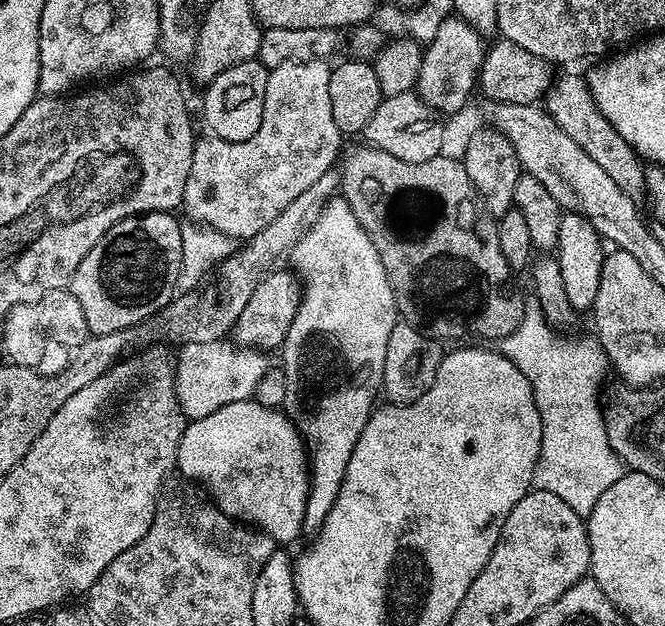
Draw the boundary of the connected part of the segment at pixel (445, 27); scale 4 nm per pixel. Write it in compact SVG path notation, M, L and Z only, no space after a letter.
M451 14L442 22L432 41L426 44L420 57L420 77L415 86L415 93L420 101L430 106L441 117L456 116L468 104L468 98L478 84L480 67L486 51L485 37Z

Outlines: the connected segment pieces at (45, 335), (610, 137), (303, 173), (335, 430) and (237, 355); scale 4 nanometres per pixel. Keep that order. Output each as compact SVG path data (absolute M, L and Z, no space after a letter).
M59 288L47 292L41 300L29 304L16 304L8 311L4 332L4 352L11 363L23 368L34 368L43 376L52 376L64 367L70 353L84 345L90 333L86 318L82 318L82 306L71 290Z
M583 75L564 76L555 81L552 87L548 89L546 97L546 109L550 118L554 118L558 126L574 138L578 145L586 154L590 154L594 161L598 162L604 173L611 177L613 182L626 192L626 194L640 198L645 195L644 191L644 170L642 163L636 151L628 145L626 138L606 122L606 118L598 110L594 98L588 89L588 81Z
M323 59L310 61L287 61L284 65L271 69L268 73L268 81L266 82L266 100L262 102L262 114L260 115L259 124L255 125L254 131L245 140L236 140L240 138L208 138L212 140L197 139L196 145L192 147L192 165L190 166L190 174L186 178L186 190L184 191L184 199L182 201L183 211L188 211L193 221L201 226L213 228L216 232L221 232L227 236L233 236L237 242L245 242L251 239L252 236L258 234L264 226L268 226L270 222L277 218L282 210L290 202L294 201L298 195L305 193L306 190L321 178L322 174L326 174L334 168L337 160L341 155L340 140L342 134L338 130L338 126L334 126L334 114L330 110L330 74L332 68L329 67Z
M337 194L325 202L316 221L293 245L291 258L290 268L302 285L302 295L297 313L278 352L284 363L282 371L286 386L282 408L304 437L308 454L308 497L304 527L318 530L326 522L338 498L346 466L350 466L350 454L354 454L354 446L358 446L358 438L372 417L376 396L378 400L384 383L386 342L390 342L390 330L394 330L398 322L398 309L386 278L386 270L382 266L382 258L378 258L374 242L370 242L358 218L354 218L354 210L350 210L343 195Z
M227 339L210 342L190 342L180 344L180 360L175 361L176 400L180 411L189 421L206 418L230 402L253 399L258 382L269 372L270 364L259 348L240 347Z

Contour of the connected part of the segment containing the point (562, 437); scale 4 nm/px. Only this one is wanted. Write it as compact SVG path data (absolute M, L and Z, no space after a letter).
M532 302L525 307L522 322L499 341L498 351L522 370L526 382L530 382L542 418L542 446L540 461L536 464L535 487L558 494L566 506L587 518L598 498L626 471L606 438L602 396L600 400L600 387L604 384L604 375L610 372L610 365L595 335L567 340L556 332L559 331L549 324L539 304Z

